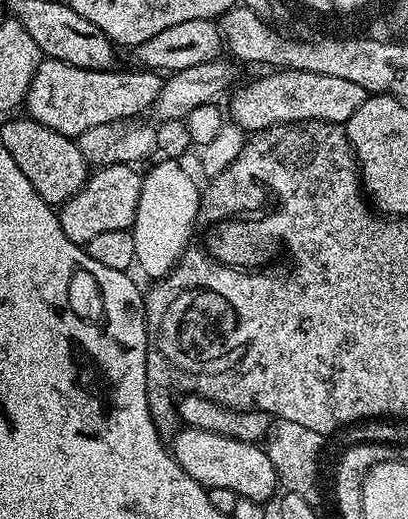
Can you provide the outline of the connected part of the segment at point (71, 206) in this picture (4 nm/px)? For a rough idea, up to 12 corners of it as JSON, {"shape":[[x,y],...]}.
{"shape":[[99,166],[57,211],[75,246],[130,230],[143,175]]}

